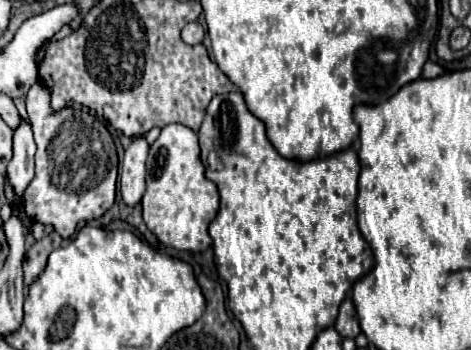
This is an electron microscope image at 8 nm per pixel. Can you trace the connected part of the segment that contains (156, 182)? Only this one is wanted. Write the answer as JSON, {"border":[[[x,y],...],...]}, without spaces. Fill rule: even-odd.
{"border":[[[165,126],[159,138],[149,148],[147,190],[141,204],[147,228],[165,246],[189,252],[201,252],[211,246],[207,226],[219,210],[219,192],[217,186],[209,178],[205,178],[205,168],[199,160],[197,134],[189,126]]]}

